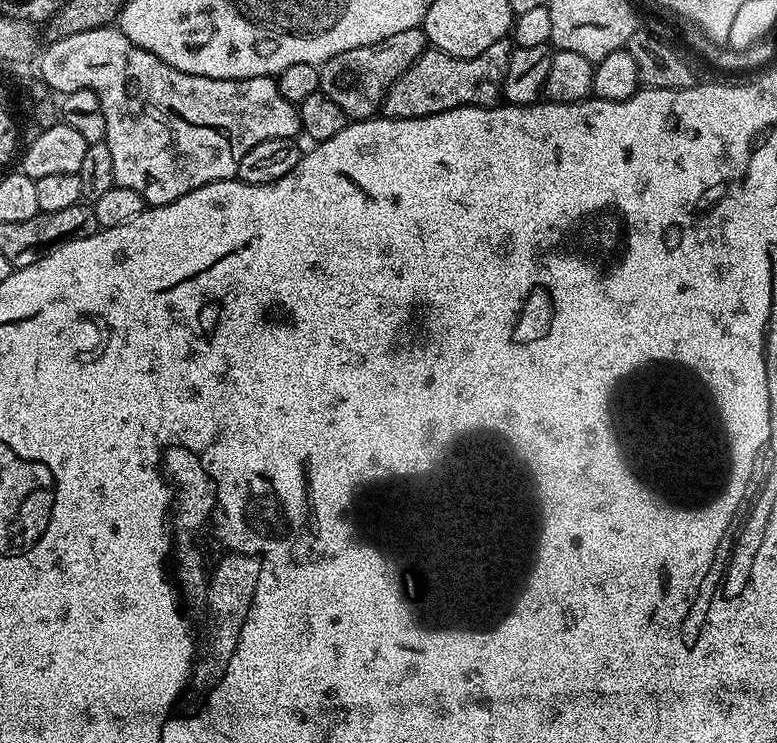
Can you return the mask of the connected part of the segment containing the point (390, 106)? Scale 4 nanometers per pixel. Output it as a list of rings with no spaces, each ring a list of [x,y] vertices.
[[[505,38],[469,60],[426,50],[410,66],[410,70],[406,70],[406,74],[402,74],[402,78],[390,86],[382,105],[383,115],[390,120],[409,120],[442,114],[455,108],[493,107],[501,99],[506,66],[510,66],[513,47],[513,41]]]

